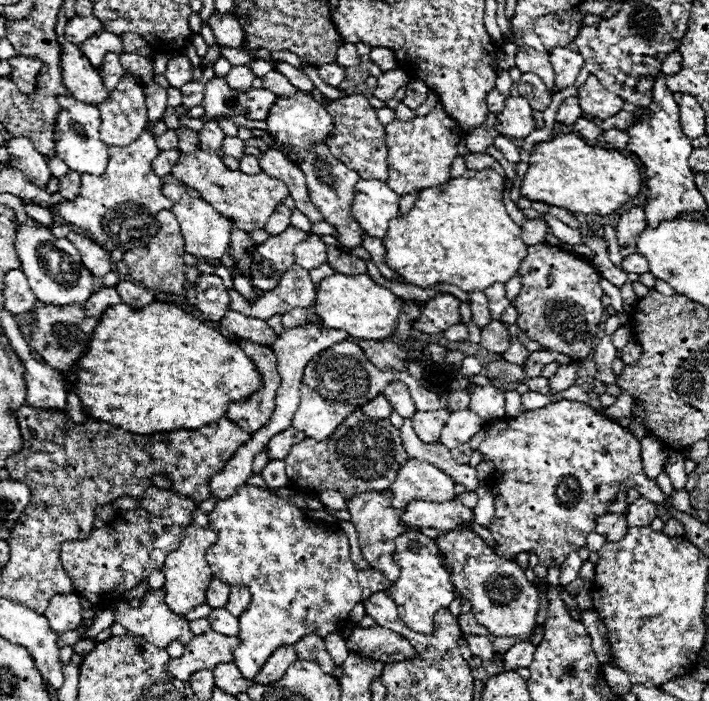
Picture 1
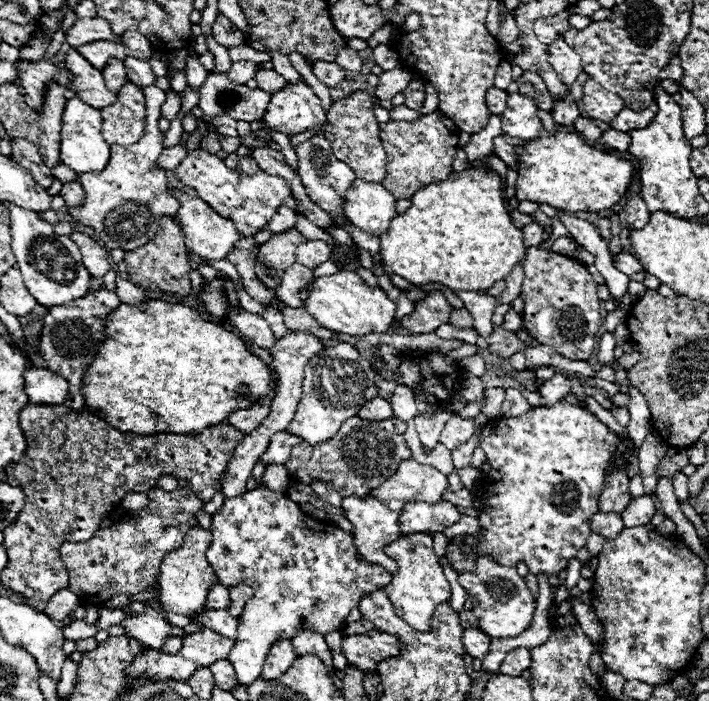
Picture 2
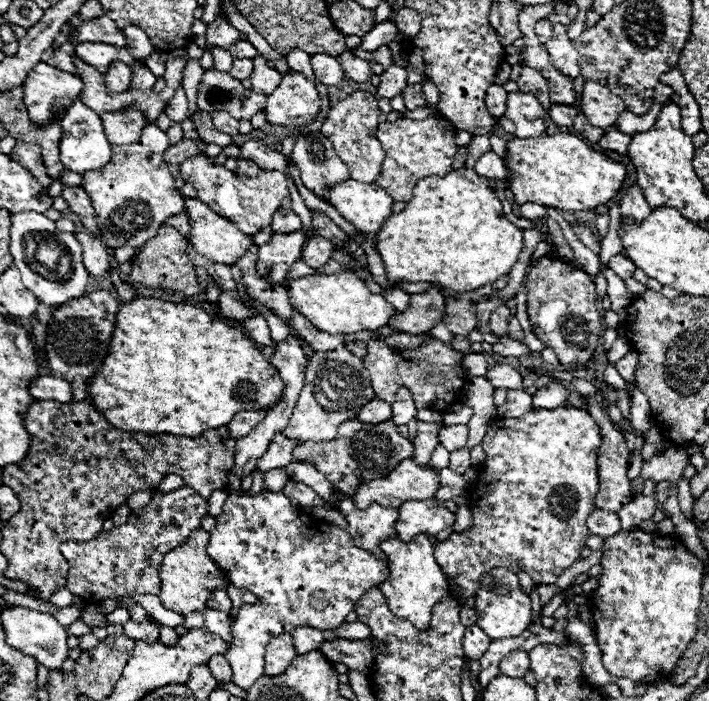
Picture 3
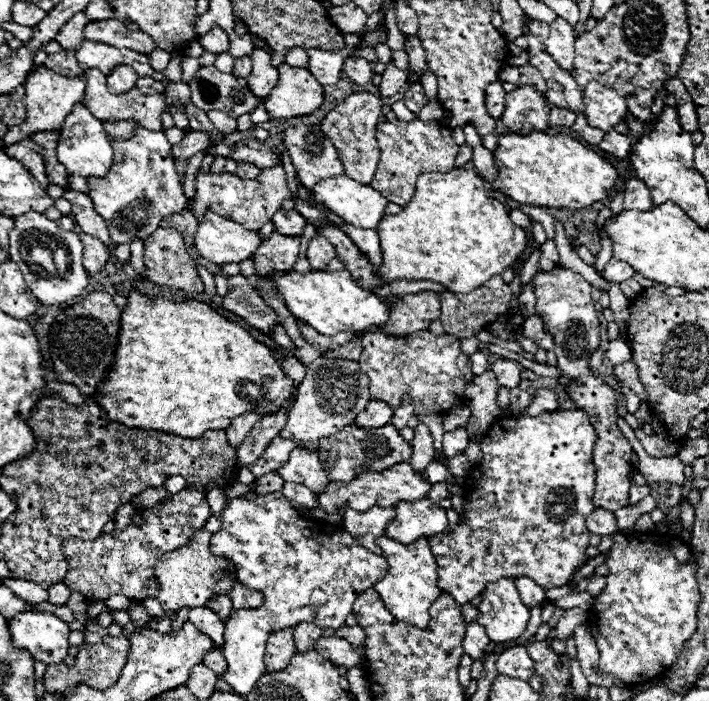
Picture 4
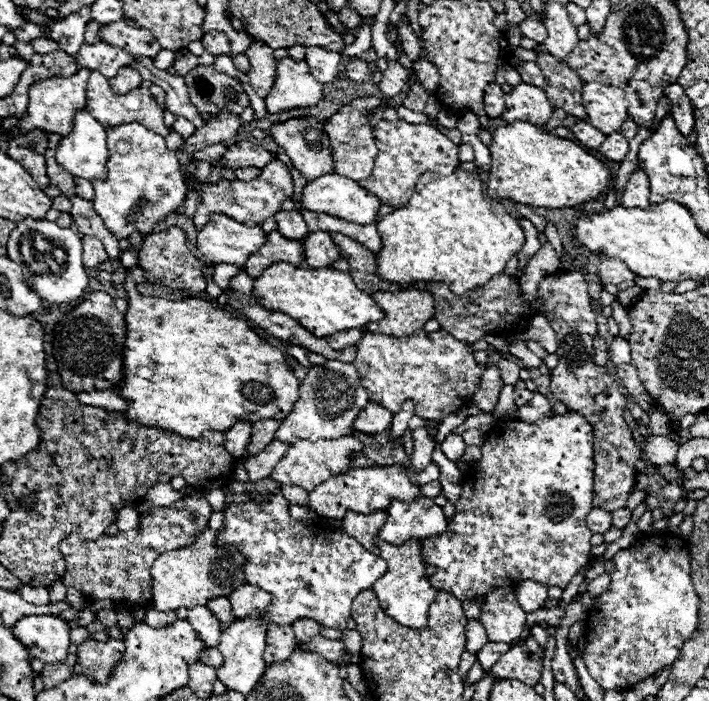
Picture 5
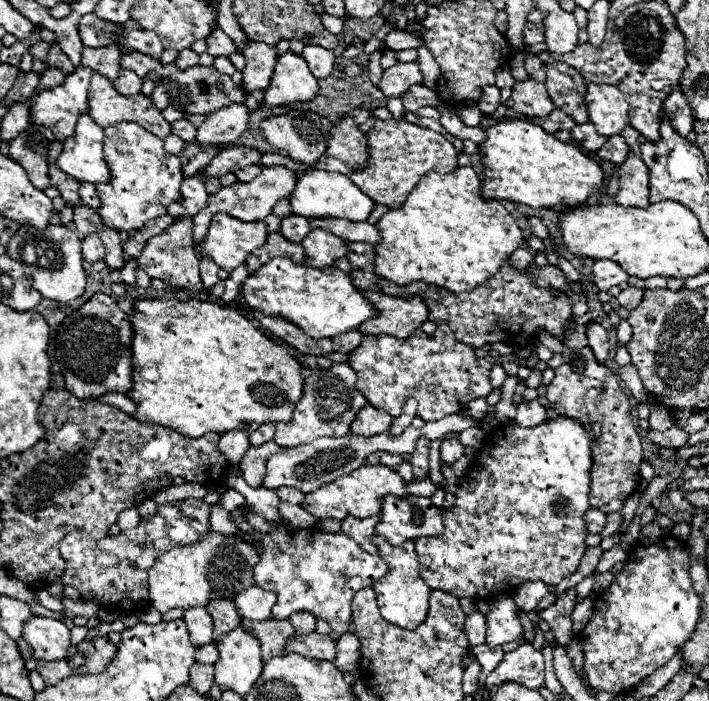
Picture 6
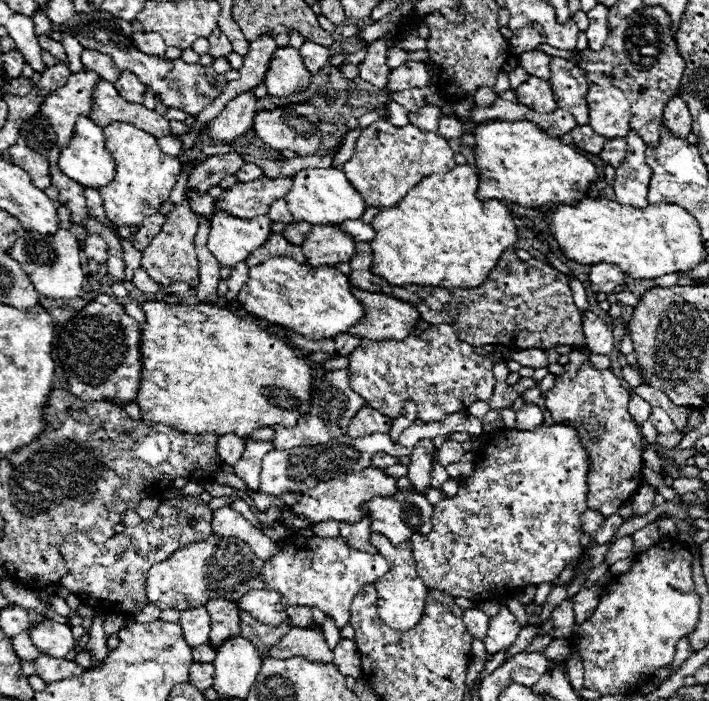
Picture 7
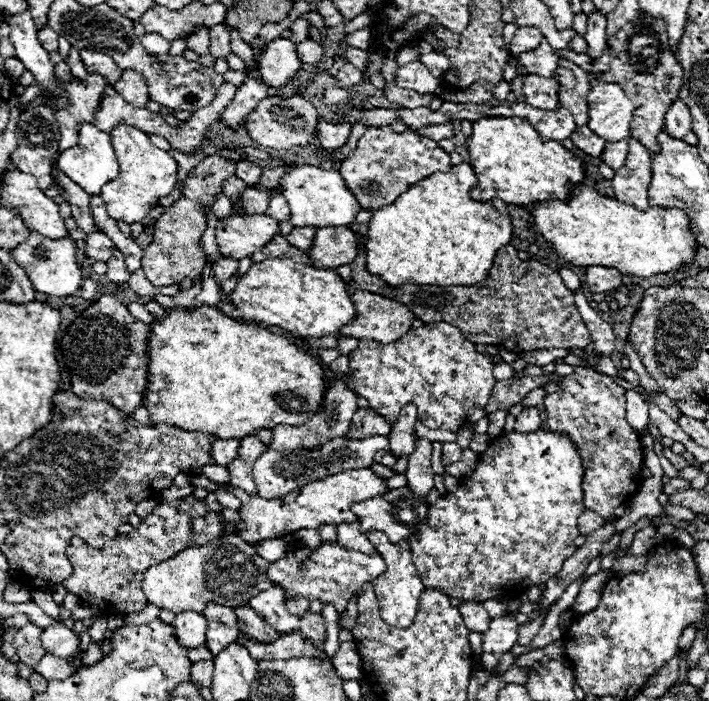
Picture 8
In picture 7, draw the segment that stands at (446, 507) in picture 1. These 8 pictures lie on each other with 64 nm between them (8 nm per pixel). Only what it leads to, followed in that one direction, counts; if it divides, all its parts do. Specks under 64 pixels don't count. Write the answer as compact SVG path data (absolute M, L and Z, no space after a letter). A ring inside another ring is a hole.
M398 490L394 496L388 496L388 498L376 496L370 502L362 504L360 508L366 510L366 518L370 520L372 532L384 534L392 544L406 542L414 534L426 534L432 530L432 504L422 494Z

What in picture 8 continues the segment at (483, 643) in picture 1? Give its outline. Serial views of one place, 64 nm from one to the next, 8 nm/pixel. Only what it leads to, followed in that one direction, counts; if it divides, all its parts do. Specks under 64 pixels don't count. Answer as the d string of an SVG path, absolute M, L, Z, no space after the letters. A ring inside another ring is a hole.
M470 600L462 602L462 604L458 606L458 612L462 614L462 620L464 620L464 624L466 624L466 628L468 628L470 632L486 632L488 624L490 624L490 620L492 620L492 618L488 616L488 612L484 610L482 604L474 604L474 602L470 602Z

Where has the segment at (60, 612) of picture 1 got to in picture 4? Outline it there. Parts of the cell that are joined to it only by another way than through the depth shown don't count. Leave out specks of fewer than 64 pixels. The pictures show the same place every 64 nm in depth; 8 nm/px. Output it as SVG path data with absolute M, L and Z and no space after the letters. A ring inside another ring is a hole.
M58 582L58 586L52 586L50 590L48 590L48 602L50 604L66 604L68 602L68 598L70 598L70 588L68 586L64 586L62 582Z

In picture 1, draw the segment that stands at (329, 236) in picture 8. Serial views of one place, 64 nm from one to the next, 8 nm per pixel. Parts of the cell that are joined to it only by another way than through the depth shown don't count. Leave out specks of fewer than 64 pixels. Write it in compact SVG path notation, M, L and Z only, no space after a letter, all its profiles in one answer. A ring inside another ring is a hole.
M308 236L308 240L294 248L294 256L296 264L300 264L302 268L306 270L318 268L320 264L326 262L326 244L322 242L320 236Z

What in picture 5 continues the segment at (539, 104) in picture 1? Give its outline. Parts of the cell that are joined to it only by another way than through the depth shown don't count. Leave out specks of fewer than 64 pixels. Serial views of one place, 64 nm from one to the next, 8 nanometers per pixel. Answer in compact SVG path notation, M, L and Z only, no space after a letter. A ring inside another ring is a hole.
M524 62L522 68L520 68L520 76L522 76L522 82L528 82L528 84L538 84L540 88L544 86L544 74L542 70L538 68L536 62Z

